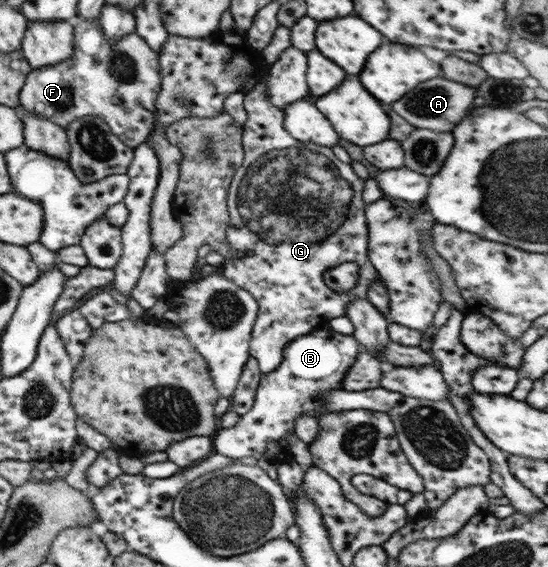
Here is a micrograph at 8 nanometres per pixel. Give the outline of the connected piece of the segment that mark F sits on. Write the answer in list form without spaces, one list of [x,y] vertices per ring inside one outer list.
[[[75,16],[71,22],[74,24],[72,57],[54,66],[32,69],[18,96],[20,106],[37,118],[50,120],[63,128],[88,114],[100,116],[110,126],[114,138],[134,149],[146,142],[155,127],[156,98],[161,86],[159,52],[155,52],[135,32],[116,40],[115,44],[109,44],[97,18],[88,20]]]

